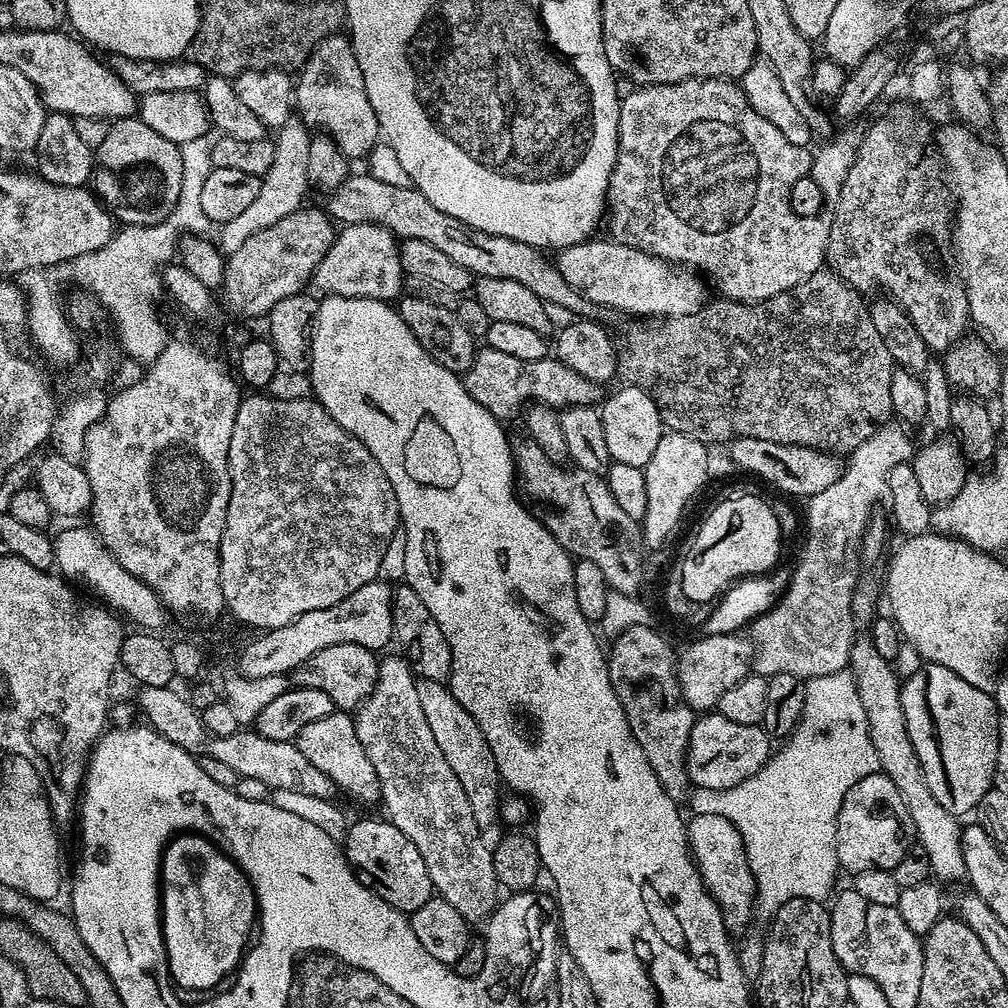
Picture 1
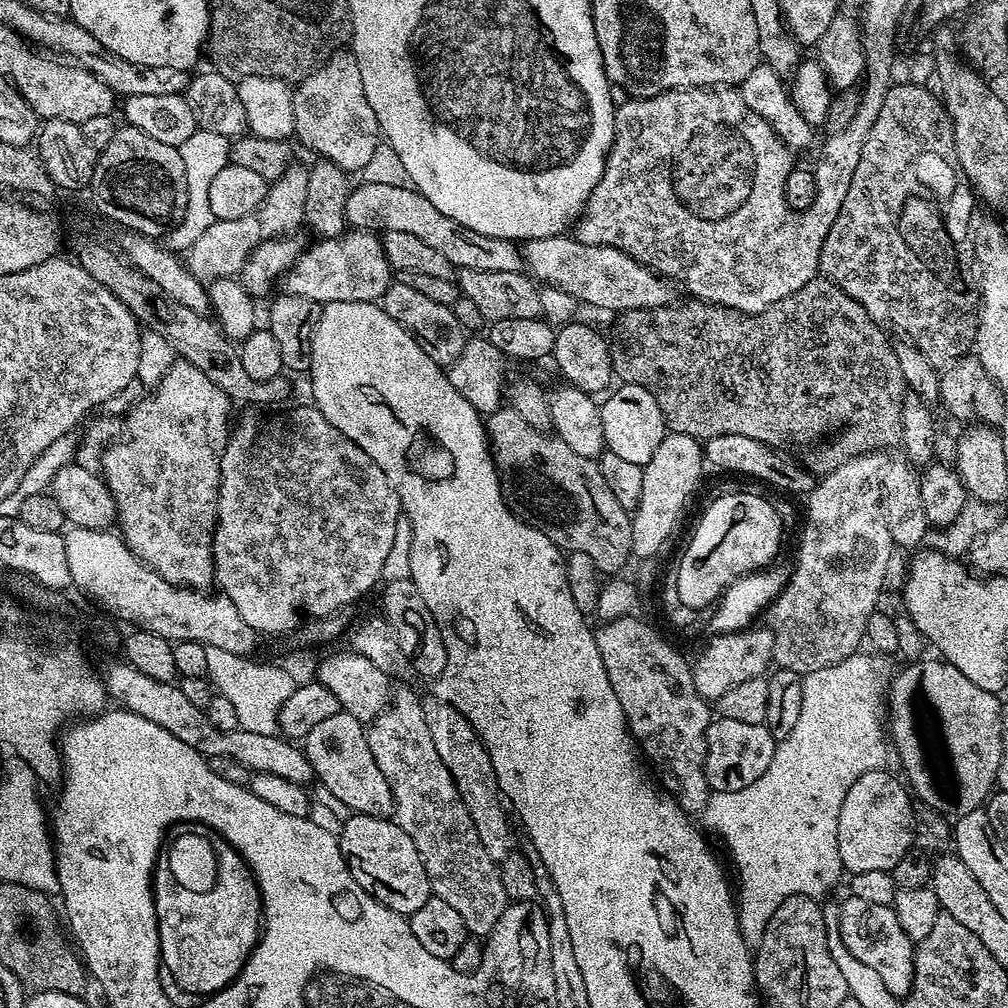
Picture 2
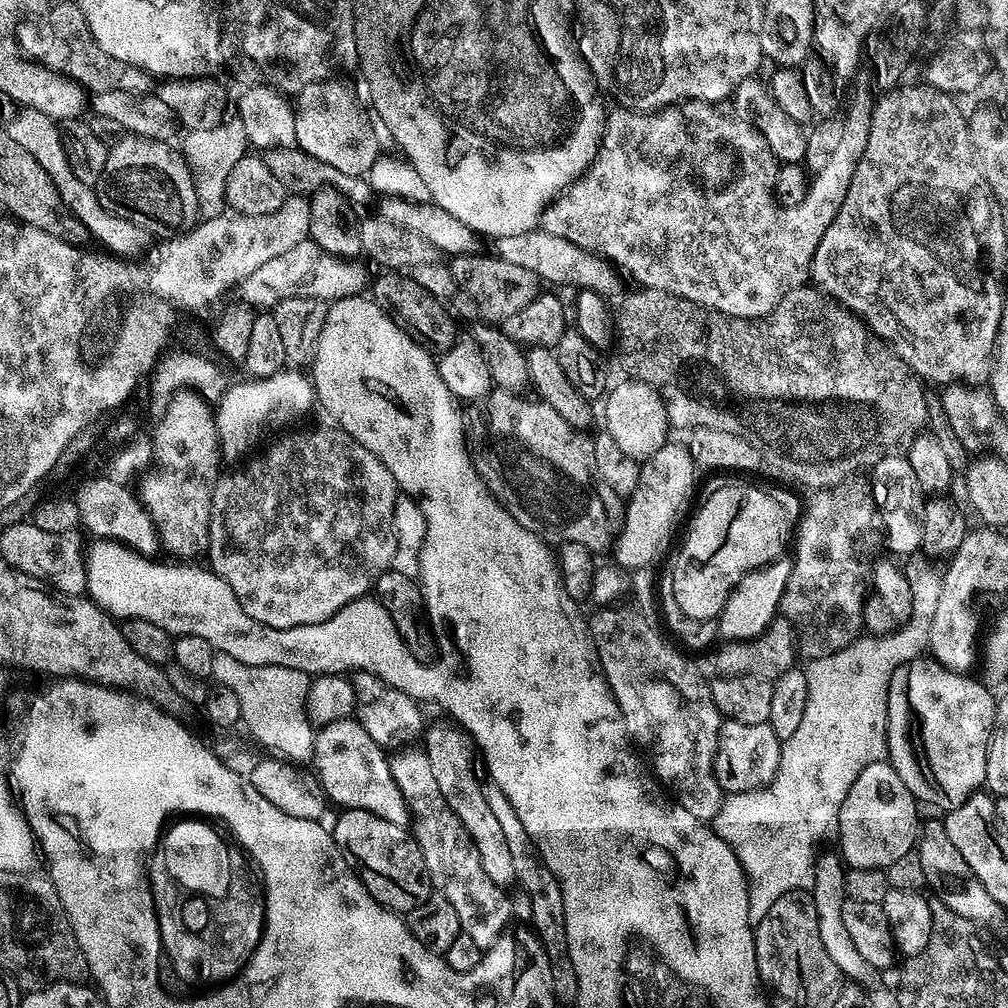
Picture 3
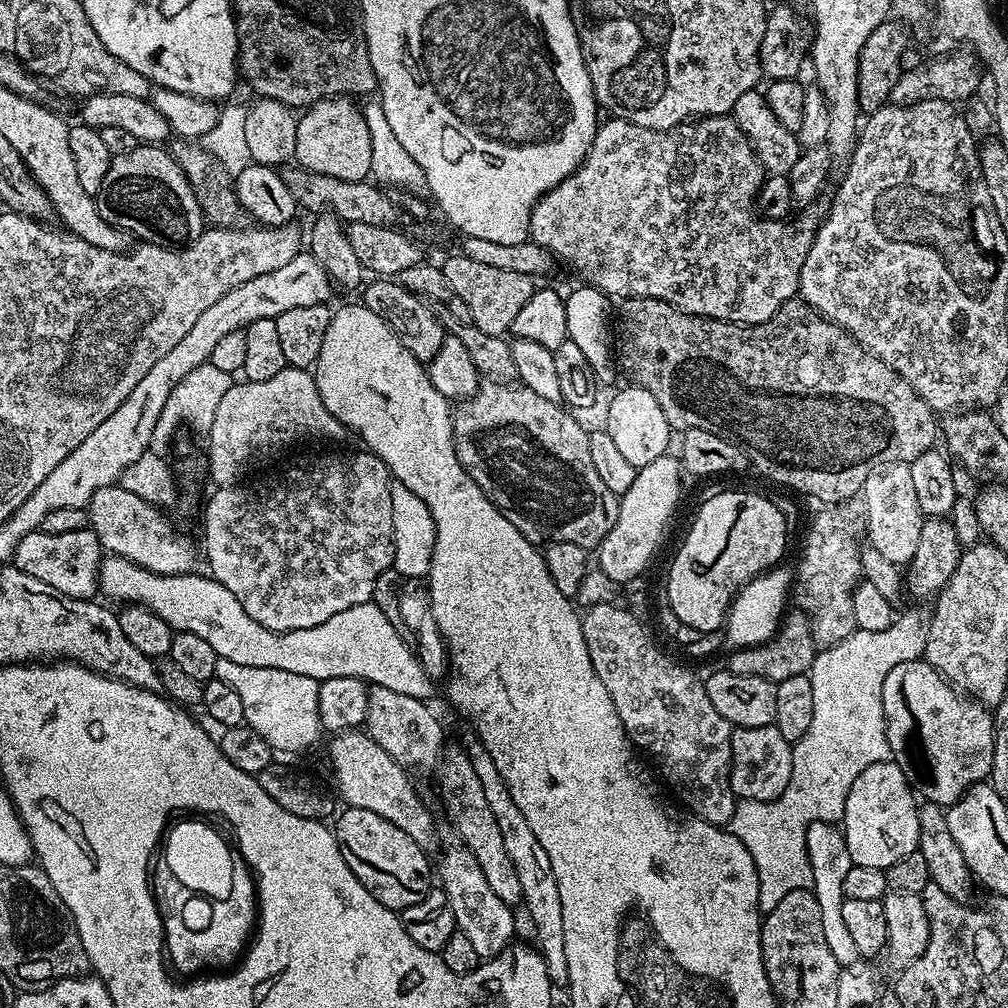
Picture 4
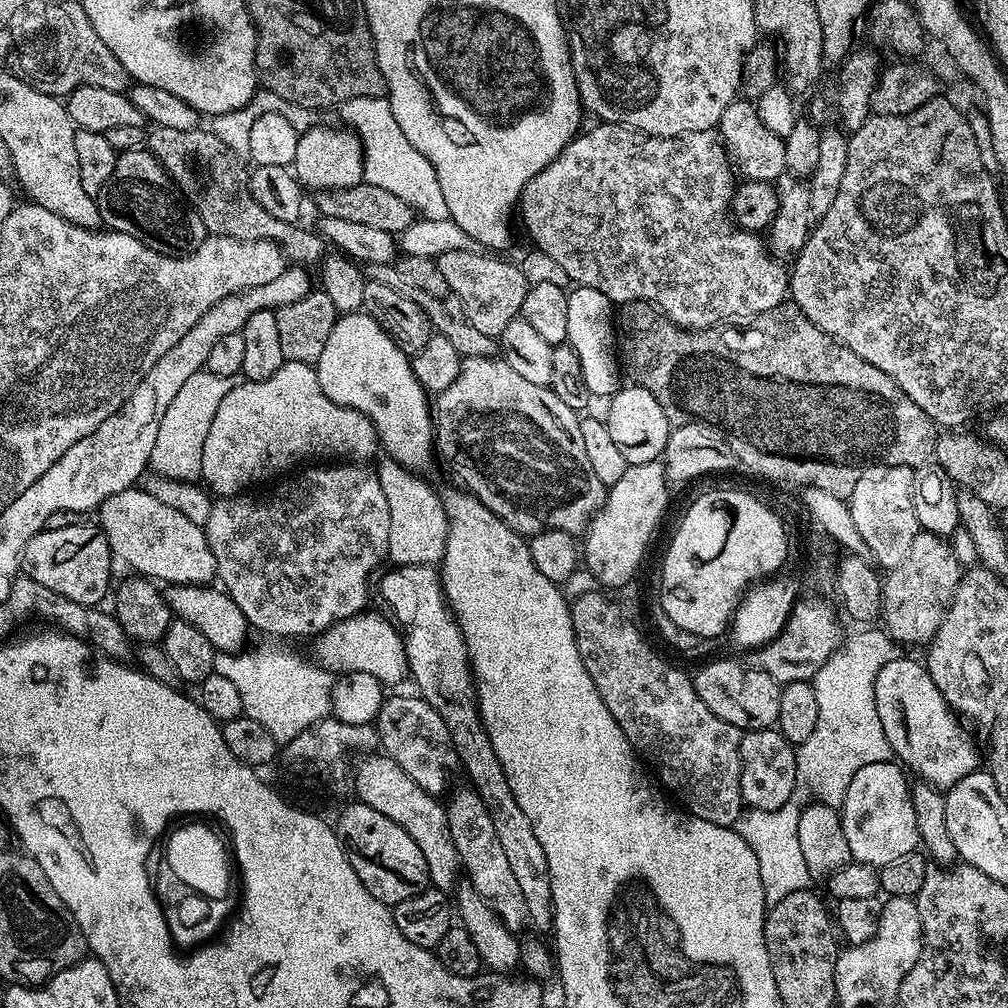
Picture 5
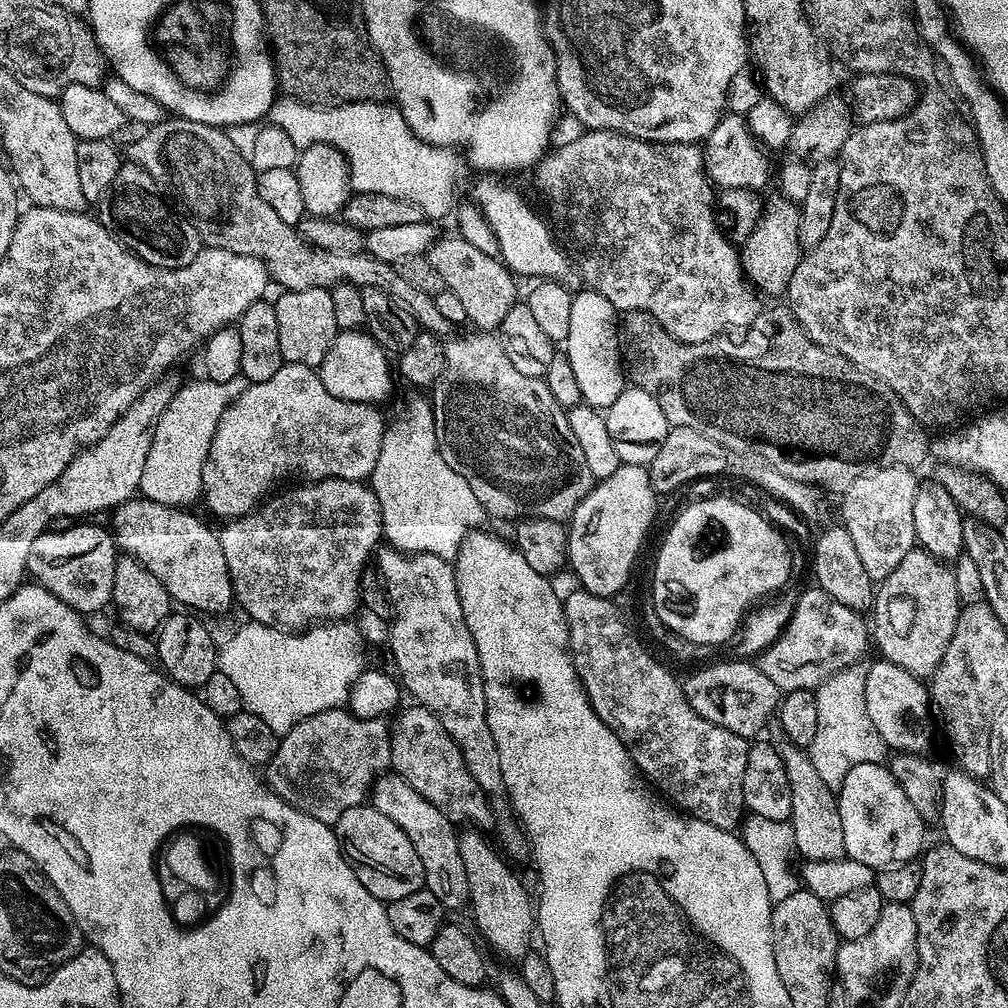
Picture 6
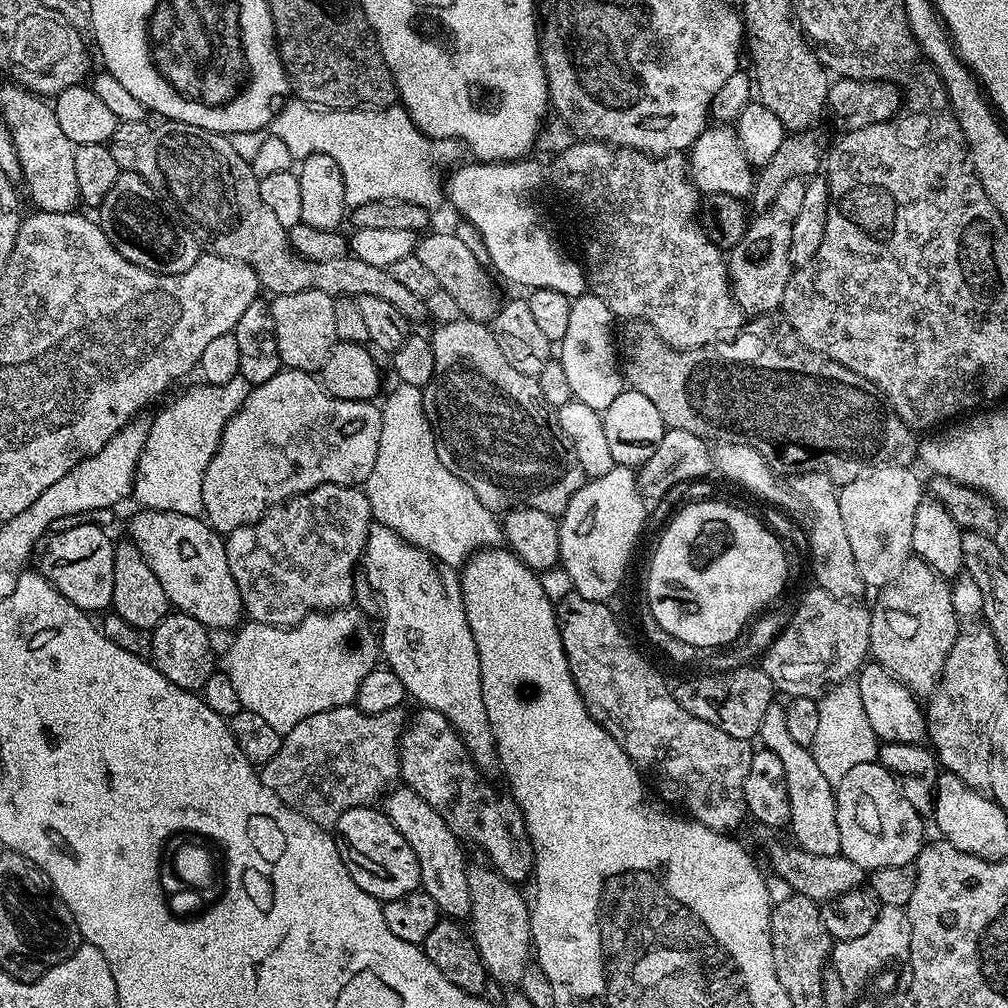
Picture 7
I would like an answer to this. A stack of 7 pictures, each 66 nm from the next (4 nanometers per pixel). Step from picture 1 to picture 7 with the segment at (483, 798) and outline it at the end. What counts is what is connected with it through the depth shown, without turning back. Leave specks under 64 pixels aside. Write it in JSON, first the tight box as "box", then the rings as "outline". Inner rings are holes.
{"box":[468,863,533,985],"outline":[[[469,863],[468,881],[470,882],[470,935],[489,977],[500,984],[519,985],[522,970],[530,963],[533,955],[532,914],[529,901],[519,892],[517,885],[506,879],[487,863]]]}

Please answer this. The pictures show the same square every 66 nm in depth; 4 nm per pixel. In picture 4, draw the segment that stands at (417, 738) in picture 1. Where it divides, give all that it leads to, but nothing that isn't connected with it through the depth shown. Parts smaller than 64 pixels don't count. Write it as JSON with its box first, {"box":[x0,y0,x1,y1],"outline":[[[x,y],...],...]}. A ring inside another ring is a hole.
{"box":[436,844,515,960],"outline":[[[457,844],[448,849],[436,864],[436,878],[454,912],[456,927],[466,934],[482,960],[492,959],[511,945],[515,932],[511,905],[505,904],[494,890],[468,848]]]}

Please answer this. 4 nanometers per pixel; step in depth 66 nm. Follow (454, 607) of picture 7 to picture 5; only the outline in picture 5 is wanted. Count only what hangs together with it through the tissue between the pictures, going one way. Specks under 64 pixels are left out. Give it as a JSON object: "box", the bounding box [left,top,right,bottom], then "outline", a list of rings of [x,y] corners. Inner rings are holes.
{"box":[384,564,552,934],"outline":[[[406,564],[397,567],[384,580],[384,600],[392,608],[412,608],[412,617],[408,620],[408,632],[403,633],[405,654],[408,659],[410,680],[416,683],[415,691],[427,704],[446,722],[446,730],[450,730],[450,738],[454,742],[456,759],[468,771],[471,787],[482,798],[486,810],[490,814],[490,822],[494,822],[494,830],[498,834],[498,842],[502,846],[506,858],[510,861],[510,870],[514,870],[514,878],[518,886],[522,886],[522,895],[526,897],[528,924],[537,933],[548,934],[552,930],[552,895],[550,894],[550,870],[546,862],[546,853],[538,842],[534,830],[530,826],[530,818],[522,814],[522,806],[514,802],[514,790],[510,790],[510,782],[506,782],[506,774],[502,770],[502,762],[498,762],[498,754],[494,754],[494,746],[490,746],[490,738],[484,729],[480,717],[480,707],[476,704],[476,682],[472,674],[472,666],[468,663],[468,647],[444,598],[444,585],[440,582],[440,573],[430,564]]]}

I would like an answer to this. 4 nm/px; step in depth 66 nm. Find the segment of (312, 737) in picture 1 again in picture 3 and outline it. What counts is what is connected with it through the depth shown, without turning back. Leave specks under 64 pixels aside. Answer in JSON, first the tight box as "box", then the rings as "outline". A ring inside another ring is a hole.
{"box":[310,718,410,826],"outline":[[[349,718],[323,725],[315,733],[310,764],[331,803],[333,800],[340,804],[341,809],[366,810],[378,814],[378,818],[386,818],[386,822],[394,822],[394,826],[405,826],[410,820],[407,802],[395,784],[389,757],[384,752],[381,744],[374,742],[357,720]]]}

